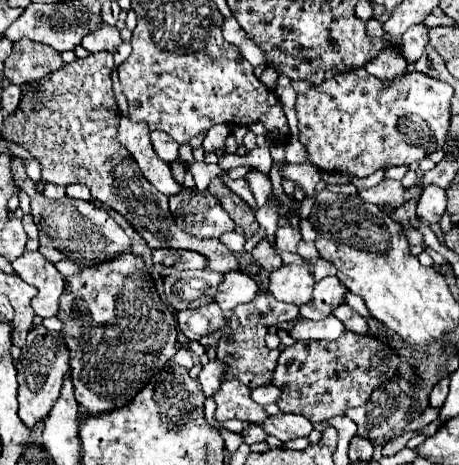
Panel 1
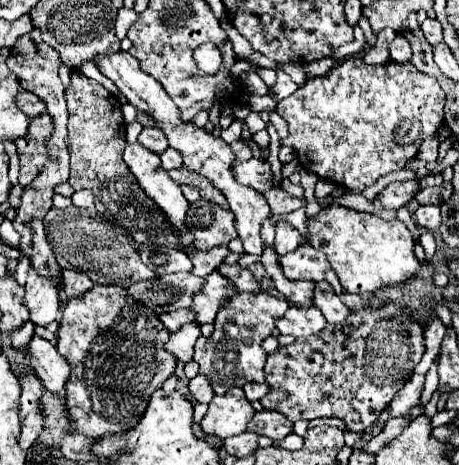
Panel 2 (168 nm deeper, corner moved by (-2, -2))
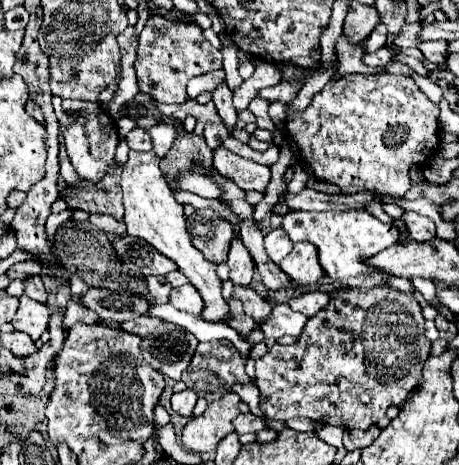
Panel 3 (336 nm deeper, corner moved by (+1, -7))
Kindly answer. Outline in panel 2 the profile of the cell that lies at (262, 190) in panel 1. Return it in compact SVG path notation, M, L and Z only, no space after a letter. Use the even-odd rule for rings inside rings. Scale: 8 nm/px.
M236 161L234 163L234 175L240 183L246 183L248 187L264 193L268 191L268 183L272 183L272 171L268 161Z

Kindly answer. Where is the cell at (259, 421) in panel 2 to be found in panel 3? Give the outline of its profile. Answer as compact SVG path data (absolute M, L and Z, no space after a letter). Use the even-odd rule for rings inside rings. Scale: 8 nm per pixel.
M247 412L247 414L239 414L239 416L233 420L233 428L235 428L237 434L247 434L247 432L253 432L253 434L255 434L255 432L267 428L267 424L265 424L263 418L257 418L257 416L253 416L251 412Z

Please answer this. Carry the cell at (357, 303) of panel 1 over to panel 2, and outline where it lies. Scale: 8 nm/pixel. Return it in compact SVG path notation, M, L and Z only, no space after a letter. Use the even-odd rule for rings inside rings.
M300 245L296 251L280 257L280 265L282 265L284 275L288 275L288 279L292 281L325 280L332 285L338 295L343 293L343 288L335 272L332 271L326 255L322 251L316 251L310 245Z

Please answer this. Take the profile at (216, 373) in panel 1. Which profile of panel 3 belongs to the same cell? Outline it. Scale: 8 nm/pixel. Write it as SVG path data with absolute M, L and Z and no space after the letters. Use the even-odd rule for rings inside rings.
M183 390L183 392L171 396L171 410L181 416L191 418L195 402L197 402L197 394L193 390Z

